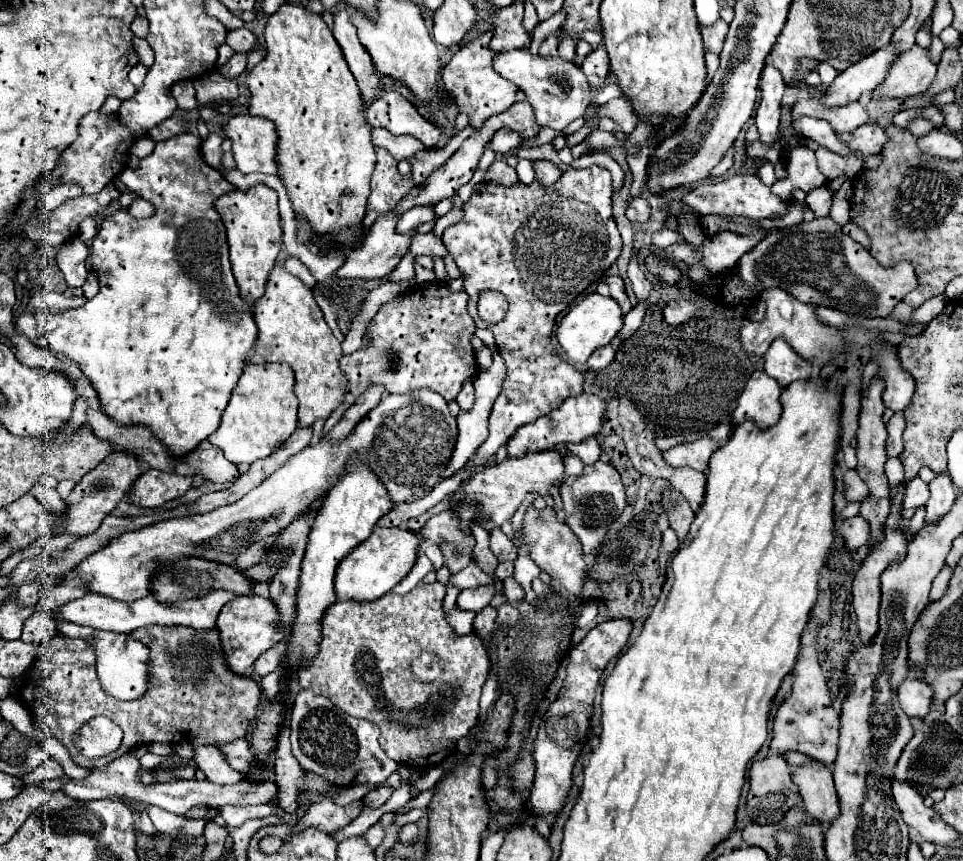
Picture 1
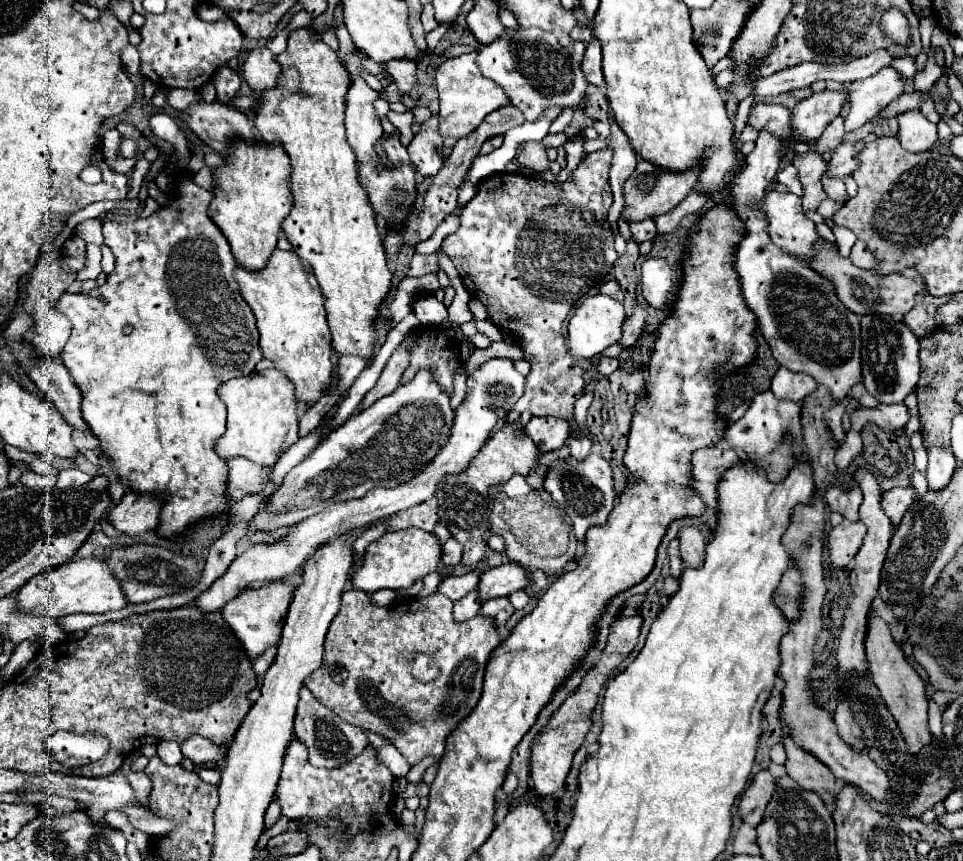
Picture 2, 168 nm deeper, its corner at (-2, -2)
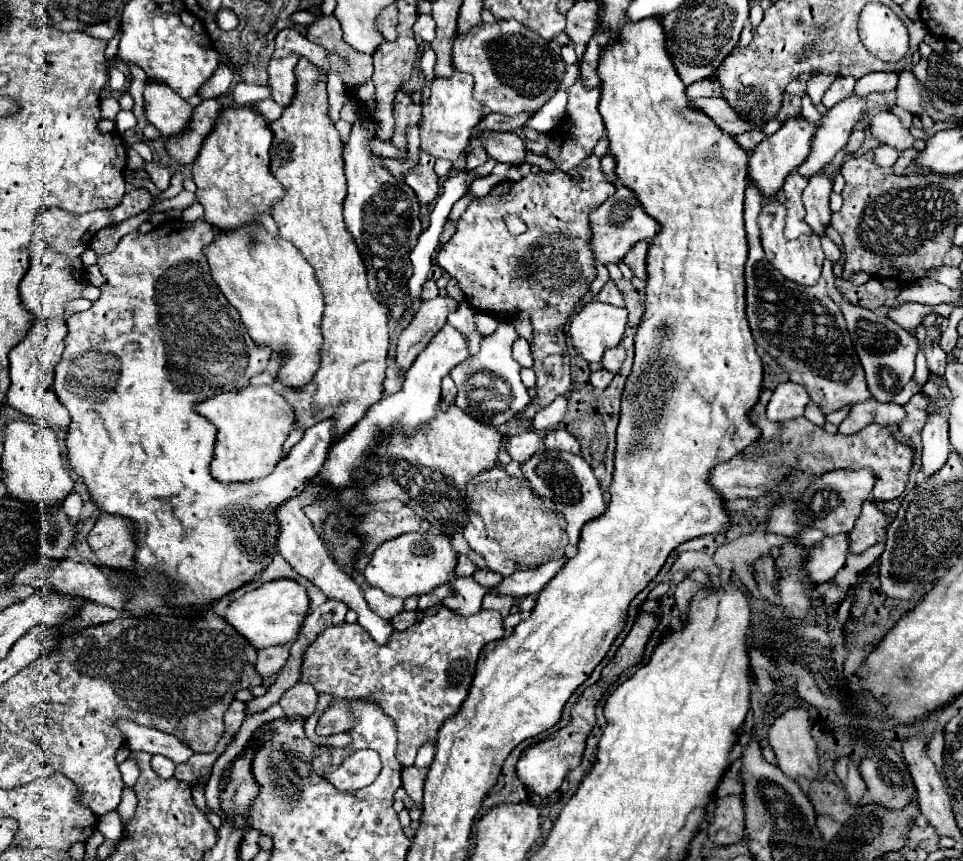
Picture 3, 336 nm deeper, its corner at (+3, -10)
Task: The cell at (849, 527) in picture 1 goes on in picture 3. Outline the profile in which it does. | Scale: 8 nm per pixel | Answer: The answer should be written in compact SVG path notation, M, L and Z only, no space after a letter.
M848 535L824 537L812 547L812 563L808 563L808 577L814 583L832 581L832 577L844 567L848 555Z

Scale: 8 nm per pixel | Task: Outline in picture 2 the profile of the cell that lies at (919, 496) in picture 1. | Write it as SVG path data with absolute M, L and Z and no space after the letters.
M895 487L891 491L883 491L881 497L881 509L885 509L885 515L891 519L893 527L897 527L905 515L905 511L909 509L909 505L913 503L915 497L915 489L913 487Z

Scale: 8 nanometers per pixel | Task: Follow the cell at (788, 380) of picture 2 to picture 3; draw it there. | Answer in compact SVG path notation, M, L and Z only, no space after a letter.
M780 383L774 393L772 399L768 403L768 419L772 421L786 421L786 419L796 419L800 415L804 415L806 405L810 403L810 397L806 393L806 389L798 383Z

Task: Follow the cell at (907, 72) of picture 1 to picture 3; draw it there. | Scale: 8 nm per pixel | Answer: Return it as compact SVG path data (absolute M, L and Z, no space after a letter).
M850 93L844 101L834 105L818 123L818 133L812 139L812 149L806 161L798 167L798 173L812 177L822 171L830 159L846 147L848 137L866 113L866 99L862 95Z

